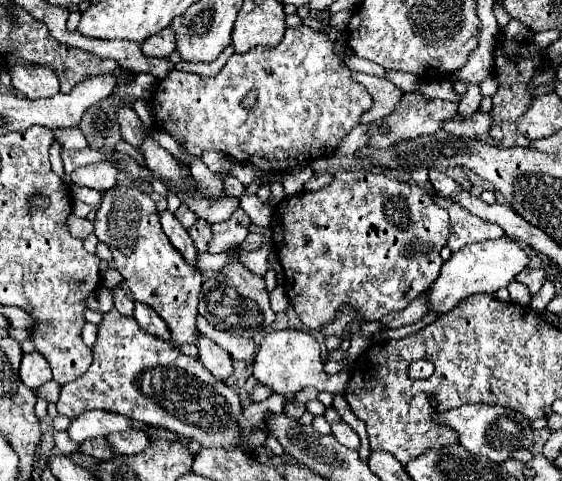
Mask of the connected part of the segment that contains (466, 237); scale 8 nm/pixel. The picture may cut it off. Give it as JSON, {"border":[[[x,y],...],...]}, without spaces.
{"border":[[[435,196],[435,202],[439,206],[443,206],[443,208],[449,210],[449,216],[451,216],[451,226],[449,226],[451,236],[449,236],[447,246],[453,252],[457,252],[463,246],[473,244],[473,242],[505,236],[505,232],[501,228],[497,228],[495,224],[489,224],[489,222],[485,222],[485,220],[469,214],[469,210],[465,210],[463,206],[459,206],[457,202],[453,202],[449,198]]]}

